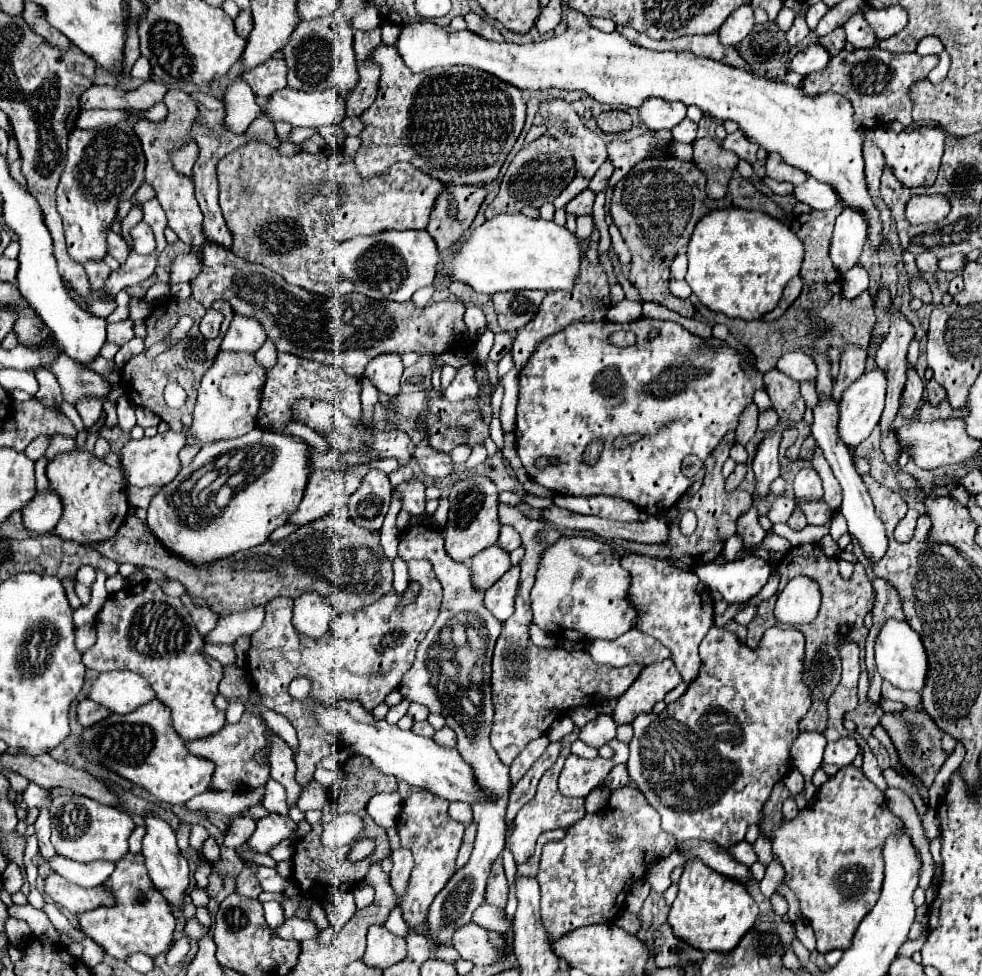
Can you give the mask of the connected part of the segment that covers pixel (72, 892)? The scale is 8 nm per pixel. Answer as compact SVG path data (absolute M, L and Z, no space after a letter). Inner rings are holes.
M55 872L49 878L45 878L45 892L55 904L73 914L83 914L99 906L111 906L115 902L113 894L105 886L81 888L77 884L67 882Z

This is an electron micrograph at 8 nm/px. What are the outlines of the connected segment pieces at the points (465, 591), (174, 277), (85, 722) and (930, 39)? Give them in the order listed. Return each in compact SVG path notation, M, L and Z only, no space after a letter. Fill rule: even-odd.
M415 526L407 530L399 540L399 556L407 560L429 560L433 564L433 570L443 584L443 604L441 614L437 616L433 628L427 632L425 640L417 648L417 658L413 662L413 668L405 674L401 682L401 696L409 702L419 702L429 708L433 714L441 714L449 728L457 734L457 750L465 762L473 768L477 786L485 794L485 800L479 800L473 804L473 822L477 824L477 838L475 848L469 858L469 862L459 868L453 874L453 880L445 884L445 888L437 894L429 908L427 926L437 942L451 942L451 934L455 926L471 922L473 910L483 904L485 896L485 884L491 870L491 864L501 856L505 846L505 810L509 802L509 768L497 758L497 752L493 750L489 742L491 732L491 720L493 720L493 702L491 702L491 656L495 648L495 640L501 634L503 622L493 618L489 610L483 604L483 590L477 590L473 586L473 576L469 574L469 566L463 562L453 562L449 554L445 554L445 542L441 532L425 526ZM457 624L463 624L463 630L457 628ZM465 636L465 648L459 648L459 638ZM463 652L485 652L485 674L475 668L461 666L463 664Z
M189 250L187 254L175 258L169 283L172 285L179 282L193 282L193 278L197 278L199 272L201 272L201 262L197 262L197 254L193 254L193 250Z
M85 698L77 704L77 718L79 718L79 724L89 728L97 722L101 722L103 718L107 718L111 714L111 710L105 710L103 706L97 706L93 700Z
M925 36L919 46L917 46L917 54L941 54L943 52L943 46L941 46L941 40L935 38L935 36Z

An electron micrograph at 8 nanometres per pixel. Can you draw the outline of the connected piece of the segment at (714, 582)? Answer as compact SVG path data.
M745 554L741 560L733 562L709 562L705 566L697 566L695 574L701 582L723 596L725 602L747 602L753 598L767 582L771 568L769 564L755 556Z

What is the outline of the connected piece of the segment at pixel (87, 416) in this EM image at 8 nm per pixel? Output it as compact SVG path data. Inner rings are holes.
M83 398L81 402L77 402L75 408L81 414L85 428L89 428L89 426L97 424L101 410L103 410L103 404L101 404L101 400L95 400L95 398Z

